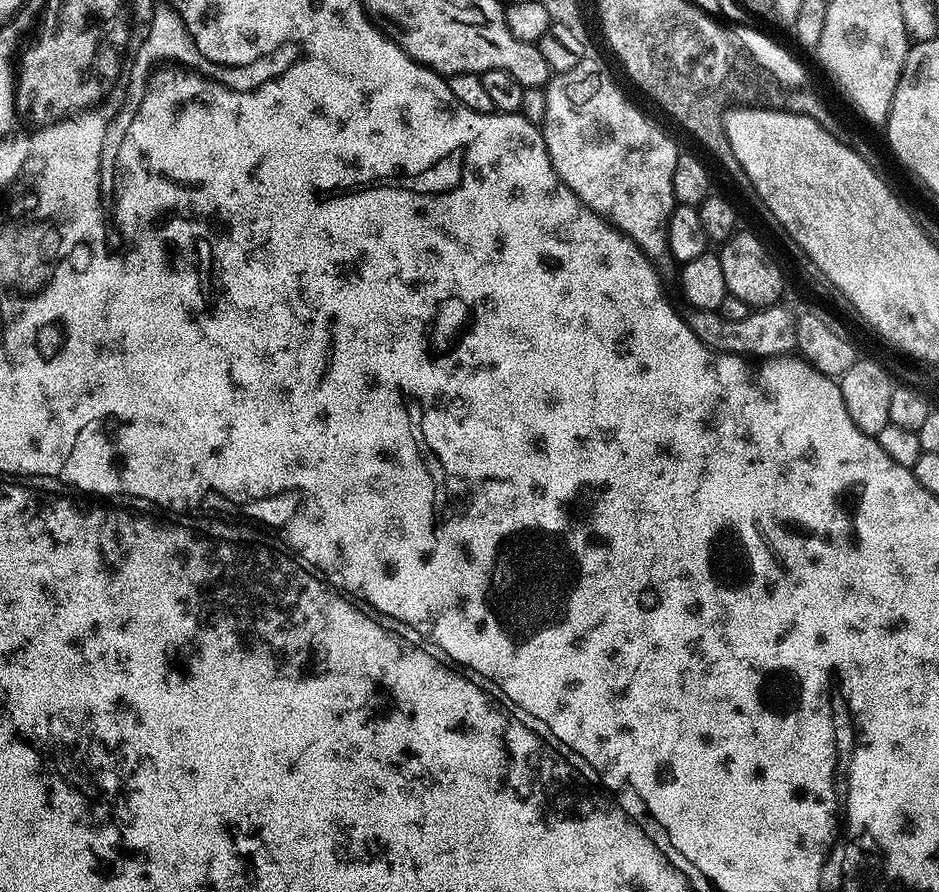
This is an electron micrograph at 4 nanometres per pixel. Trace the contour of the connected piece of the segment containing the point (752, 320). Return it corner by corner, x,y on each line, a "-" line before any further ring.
781,306
757,308
749,311
742,322
727,320
716,312
705,312
691,321
694,334
703,344
718,352
730,352
745,358
771,358
788,354
796,346
796,321
793,313
788,313

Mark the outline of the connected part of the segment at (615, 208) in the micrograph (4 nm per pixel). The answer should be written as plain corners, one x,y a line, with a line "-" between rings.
592,54
585,55
583,60
579,60
572,68
565,72
557,72
549,79
544,88
546,94
546,114
544,115
544,123
542,131
544,133
544,141
546,142
546,150
550,154
550,162
554,166
554,170
558,174
558,178
566,186
570,186
570,190
574,190
576,197
590,210
594,210
600,216
604,217
609,224
613,224
618,231
627,234
631,240
640,247
653,261
660,262
663,256
669,255
668,250
668,223
670,222
670,214
672,209
676,207
676,199
674,198
674,162
678,155
678,147
655,124
652,120
647,120
630,101
624,97
624,92
618,85
612,81
610,73
604,69
604,64
600,60
595,60

